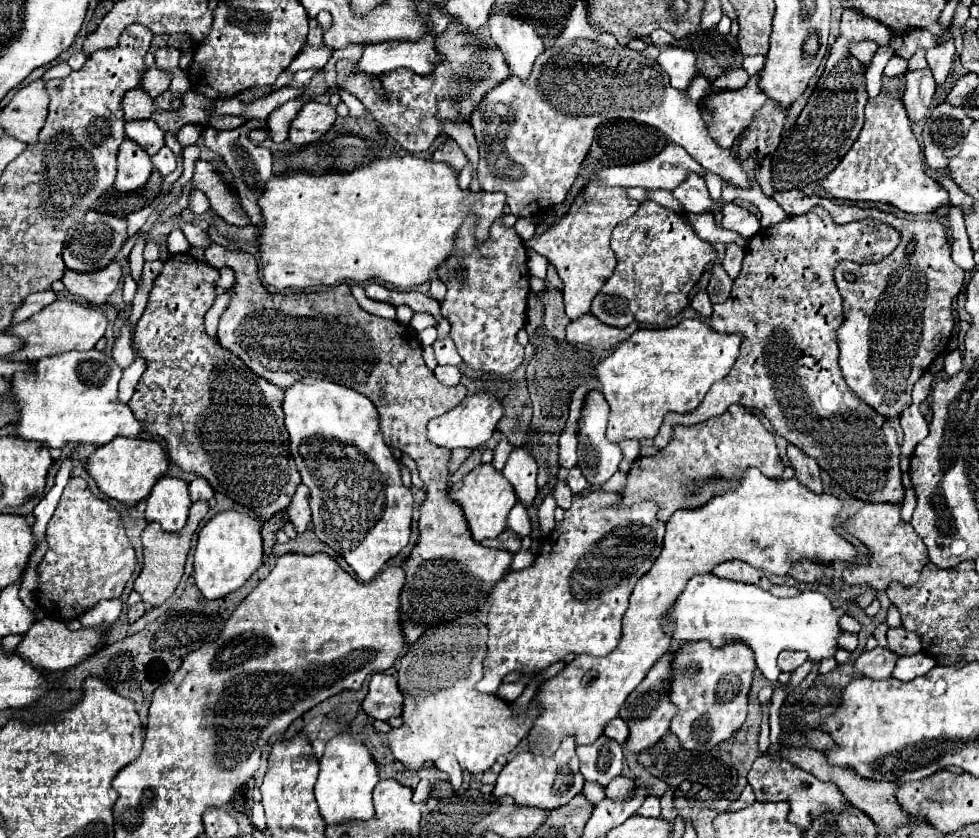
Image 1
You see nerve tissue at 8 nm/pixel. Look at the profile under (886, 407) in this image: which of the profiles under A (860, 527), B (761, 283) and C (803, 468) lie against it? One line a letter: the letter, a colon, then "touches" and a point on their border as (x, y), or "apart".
A: apart
B: touches (841, 295)
C: apart

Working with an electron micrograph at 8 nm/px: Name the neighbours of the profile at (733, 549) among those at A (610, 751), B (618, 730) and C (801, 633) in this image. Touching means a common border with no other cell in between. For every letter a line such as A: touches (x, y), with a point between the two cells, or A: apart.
A: touches (590, 742)
B: touches (607, 723)
C: touches (674, 602)

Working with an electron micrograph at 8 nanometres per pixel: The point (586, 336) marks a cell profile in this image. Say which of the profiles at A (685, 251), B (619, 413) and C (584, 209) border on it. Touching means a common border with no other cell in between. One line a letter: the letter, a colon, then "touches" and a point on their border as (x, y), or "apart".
A: touches (610, 324)
B: touches (626, 338)
C: touches (581, 316)

